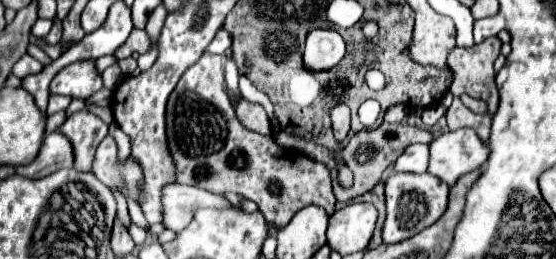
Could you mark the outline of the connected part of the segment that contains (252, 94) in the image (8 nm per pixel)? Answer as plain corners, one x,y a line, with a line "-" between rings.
240,76
240,92
244,94
244,98
246,98
246,100
250,100
250,102
258,102
258,104
262,104
262,106
266,108
266,112
268,113
271,123
274,125
274,132
279,132
281,130
274,115
274,107
272,102
270,102
270,98
268,98
264,92
258,92
258,90
250,84
250,80
248,80
248,78
244,78
244,76

